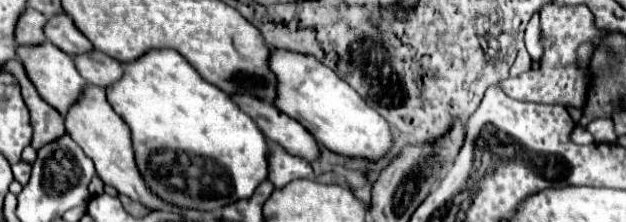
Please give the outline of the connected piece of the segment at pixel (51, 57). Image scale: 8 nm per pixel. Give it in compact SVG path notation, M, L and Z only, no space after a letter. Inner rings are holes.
M44 41L40 45L28 45L28 47L16 47L16 57L22 61L28 79L32 81L32 85L36 87L38 95L50 103L52 107L56 107L62 115L64 111L68 111L68 105L78 97L78 93L82 91L82 87L86 85L86 81L78 75L74 61L70 55L66 55L64 51L60 51L58 47L54 47L52 43Z

